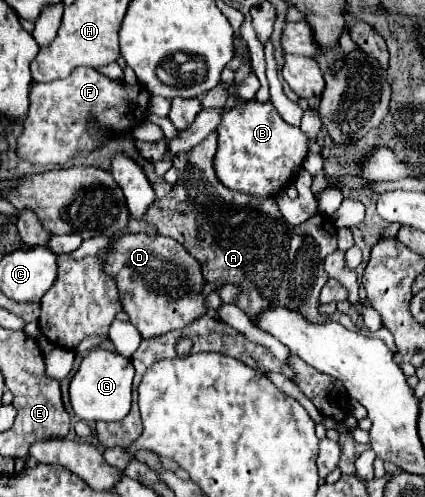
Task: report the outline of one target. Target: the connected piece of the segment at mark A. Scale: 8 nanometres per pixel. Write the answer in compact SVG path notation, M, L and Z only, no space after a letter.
M216 133L208 135L200 145L196 145L196 149L192 149L192 151L188 151L188 153L178 153L178 155L172 159L174 167L178 167L178 183L174 185L174 189L172 189L166 197L162 197L160 201L154 201L154 203L150 205L150 209L148 209L148 213L146 213L146 219L158 229L160 235L168 235L168 237L176 239L180 245L184 245L184 249L202 265L204 281L208 281L208 283L222 281L222 283L232 283L232 285L236 285L236 287L240 289L240 295L238 295L238 299L236 299L234 303L236 303L246 315L256 317L260 311L272 307L272 305L284 305L284 307L288 307L288 309L296 309L296 311L304 313L310 321L322 321L322 323L324 323L324 321L330 319L341 323L347 329L360 331L360 328L351 321L348 315L338 310L330 317L320 315L320 311L318 311L318 307L320 307L318 295L320 295L320 289L322 289L322 287L326 285L326 281L328 281L328 273L324 271L324 259L326 259L326 255L330 255L330 253L336 251L336 227L334 227L334 225L328 225L328 219L322 217L322 215L318 215L318 213L316 213L314 217L310 217L308 221L300 223L300 225L290 225L290 223L284 219L284 215L280 213L280 209L278 209L278 205L276 205L276 201L274 201L272 197L252 197L252 195L248 195L248 193L238 193L238 191L232 191L232 189L224 187L224 185L220 183L220 179L216 177L216 171L214 171L214 165L212 165L214 155L216 155Z

